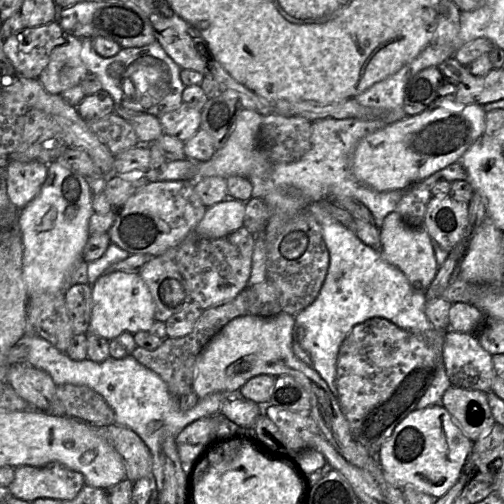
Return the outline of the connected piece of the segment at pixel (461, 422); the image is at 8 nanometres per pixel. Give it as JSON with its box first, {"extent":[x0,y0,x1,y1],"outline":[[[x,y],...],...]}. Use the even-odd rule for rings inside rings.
{"extent":[440,386,496,442],"outline":[[[450,386],[440,404],[472,442],[487,433],[496,423],[487,393],[483,391]]]}

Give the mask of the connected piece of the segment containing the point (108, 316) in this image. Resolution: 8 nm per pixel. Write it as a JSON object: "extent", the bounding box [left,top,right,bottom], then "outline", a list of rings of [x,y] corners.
{"extent":[89,271,155,340],"outline":[[[114,271],[99,276],[91,285],[92,308],[89,331],[107,340],[123,332],[149,331],[155,321],[150,291],[137,272]]]}

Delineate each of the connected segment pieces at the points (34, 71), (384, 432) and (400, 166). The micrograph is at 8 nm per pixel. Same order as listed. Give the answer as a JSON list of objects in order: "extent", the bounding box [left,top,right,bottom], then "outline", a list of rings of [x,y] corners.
[{"extent":[4,21,64,79],"outline":[[[57,21],[25,27],[4,39],[4,53],[23,77],[38,79],[52,50],[64,42],[64,31]]]},{"extent":[336,318,447,456],"outline":[[[370,318],[352,328],[339,350],[336,387],[341,410],[346,417],[352,437],[372,456],[378,456],[381,445],[395,427],[412,411],[432,383],[438,363],[443,361],[443,345],[447,330],[430,329],[412,333],[399,328],[385,318]]]},{"extent":[351,105,485,191],"outline":[[[482,105],[435,108],[406,116],[365,136],[356,146],[351,163],[354,178],[376,191],[405,190],[455,162],[479,139],[485,129]]]}]

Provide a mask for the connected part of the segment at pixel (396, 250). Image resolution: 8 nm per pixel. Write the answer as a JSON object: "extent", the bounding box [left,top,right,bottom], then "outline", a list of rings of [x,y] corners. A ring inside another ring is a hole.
{"extent":[380,212,437,292],"outline":[[[397,212],[389,213],[380,229],[380,252],[384,259],[397,267],[408,279],[411,286],[420,292],[426,292],[437,273],[437,261],[432,239],[424,226],[408,225]]]}

